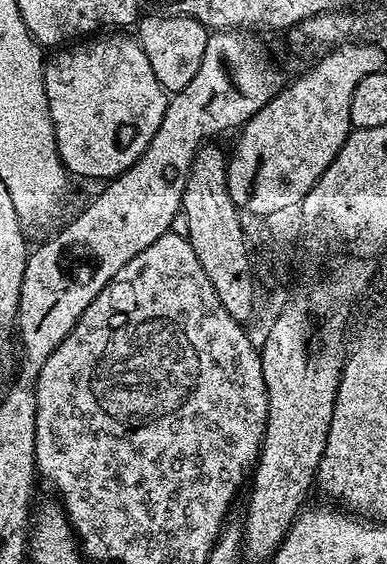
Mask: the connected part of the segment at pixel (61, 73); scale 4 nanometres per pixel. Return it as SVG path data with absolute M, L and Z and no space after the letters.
M102 33L77 45L55 50L51 55L54 56L51 59L49 56L44 63L46 96L62 164L71 176L83 175L86 179L109 181L115 175L124 174L145 153L152 137L156 137L168 102L168 93L160 81L156 81L156 73L152 73L152 64L144 57L144 49L137 38L130 36L129 39L126 33Z

